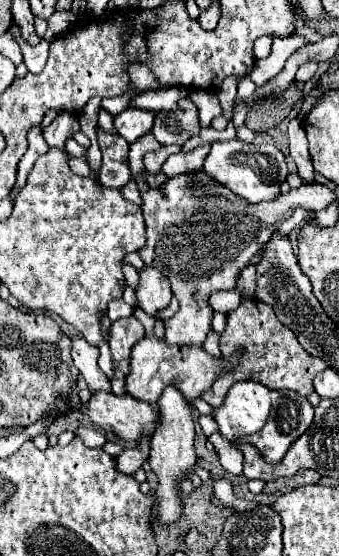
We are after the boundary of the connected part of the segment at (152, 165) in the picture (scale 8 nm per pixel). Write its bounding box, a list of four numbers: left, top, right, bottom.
[144,145,182,173]

